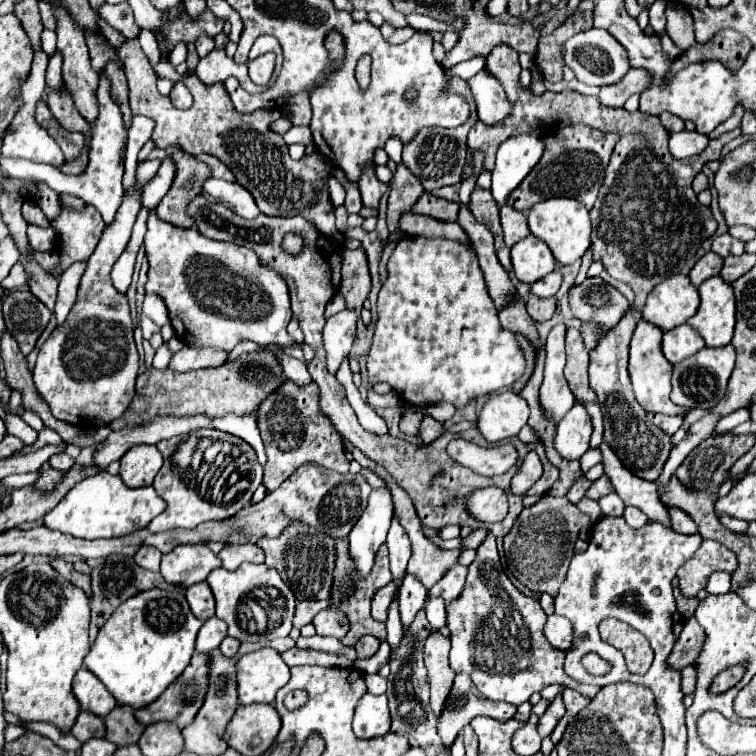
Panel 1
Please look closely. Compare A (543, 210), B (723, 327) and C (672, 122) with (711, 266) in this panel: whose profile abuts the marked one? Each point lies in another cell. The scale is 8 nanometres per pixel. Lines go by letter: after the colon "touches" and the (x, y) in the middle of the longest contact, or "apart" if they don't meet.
A: apart
B: touches (707, 278)
C: apart

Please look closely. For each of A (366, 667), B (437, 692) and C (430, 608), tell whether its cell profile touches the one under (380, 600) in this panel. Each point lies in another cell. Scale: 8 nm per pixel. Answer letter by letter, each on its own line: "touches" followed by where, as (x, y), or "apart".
A: apart
B: apart
C: apart

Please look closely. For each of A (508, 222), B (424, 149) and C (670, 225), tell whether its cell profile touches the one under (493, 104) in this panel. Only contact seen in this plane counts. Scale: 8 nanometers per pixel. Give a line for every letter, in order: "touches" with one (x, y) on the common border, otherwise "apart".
A: apart
B: touches (474, 102)
C: touches (506, 96)

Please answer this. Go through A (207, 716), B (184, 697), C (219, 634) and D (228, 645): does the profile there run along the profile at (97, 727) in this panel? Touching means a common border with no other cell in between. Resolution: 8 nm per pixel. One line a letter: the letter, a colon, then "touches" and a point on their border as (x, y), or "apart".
A: apart
B: apart
C: apart
D: apart

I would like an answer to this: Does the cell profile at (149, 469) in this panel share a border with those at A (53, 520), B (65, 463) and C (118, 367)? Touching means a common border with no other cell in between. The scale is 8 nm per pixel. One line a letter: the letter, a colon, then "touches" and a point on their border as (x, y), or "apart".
A: touches (131, 486)
B: apart
C: apart

